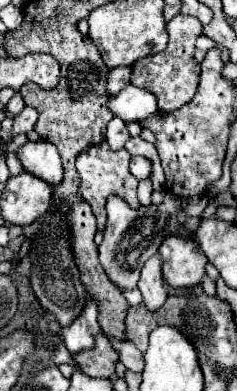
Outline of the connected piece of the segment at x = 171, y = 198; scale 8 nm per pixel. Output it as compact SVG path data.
M170 191L166 193L164 203L160 207L148 205L148 209L132 209L124 199L118 199L118 195L110 195L110 199L106 201L108 217L104 227L104 241L98 249L100 249L100 263L114 285L122 289L134 289L138 285L142 265L154 253L158 253L162 239L178 235L180 231L178 211L180 211L180 199Z

